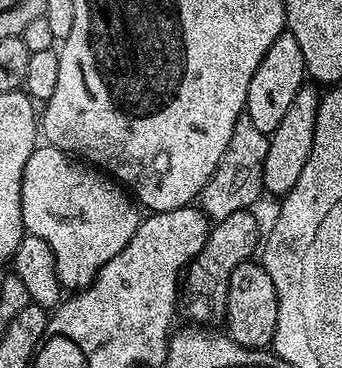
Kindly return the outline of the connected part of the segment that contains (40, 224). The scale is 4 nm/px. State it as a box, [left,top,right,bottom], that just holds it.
[20,146,142,290]

